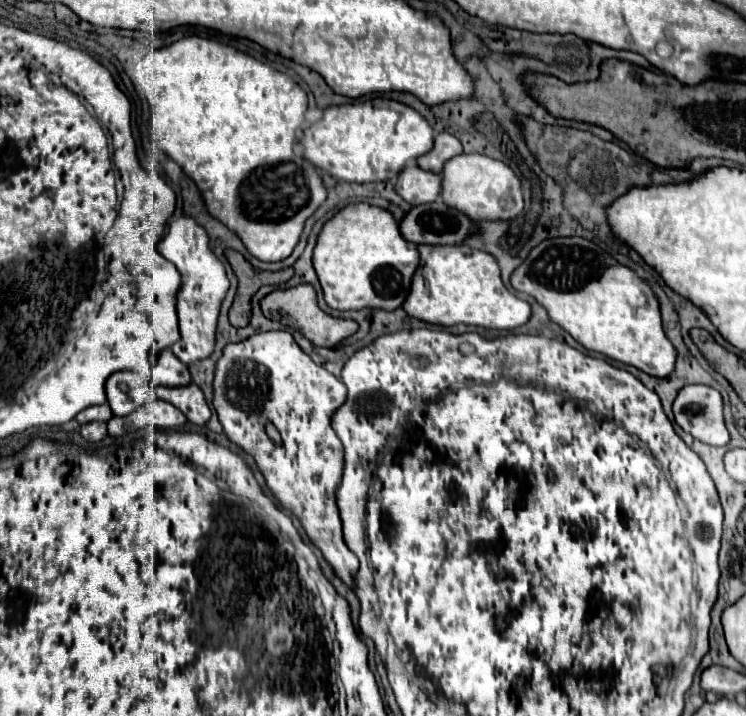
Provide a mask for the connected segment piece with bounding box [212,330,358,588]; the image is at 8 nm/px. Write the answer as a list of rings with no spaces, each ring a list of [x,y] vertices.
[[[280,330],[280,332],[258,332],[258,334],[250,336],[248,340],[242,340],[242,342],[238,342],[238,344],[228,344],[228,346],[224,348],[222,358],[220,358],[218,364],[216,364],[216,376],[214,376],[214,402],[212,402],[212,404],[214,404],[216,412],[218,412],[218,418],[220,418],[220,424],[222,424],[224,432],[226,432],[226,436],[228,436],[232,442],[236,442],[244,452],[248,452],[250,456],[254,456],[254,460],[256,460],[256,464],[258,464],[258,468],[260,468],[260,472],[262,472],[262,476],[264,476],[268,488],[274,492],[274,496],[280,500],[280,504],[282,504],[284,508],[292,510],[292,512],[300,518],[300,522],[302,522],[302,526],[304,526],[308,538],[312,540],[312,544],[314,544],[316,548],[322,550],[324,558],[326,558],[328,564],[334,568],[334,572],[342,578],[344,584],[348,584],[348,586],[352,588],[352,586],[354,586],[352,574],[358,570],[358,558],[348,550],[348,546],[346,546],[346,542],[344,542],[344,536],[342,536],[342,522],[340,522],[340,514],[338,514],[338,506],[336,506],[336,498],[334,498],[334,490],[336,490],[336,486],[338,486],[338,482],[340,482],[340,478],[342,478],[342,444],[340,444],[338,436],[334,434],[334,430],[332,430],[332,426],[330,426],[330,418],[332,418],[334,410],[336,410],[344,400],[346,400],[346,386],[344,386],[338,378],[334,378],[328,370],[324,370],[322,366],[314,364],[312,358],[300,350],[300,346],[294,342],[292,334],[286,332],[286,330]]]

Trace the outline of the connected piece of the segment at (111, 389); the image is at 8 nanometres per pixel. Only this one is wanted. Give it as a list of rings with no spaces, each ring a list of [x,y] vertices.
[[[114,372],[106,380],[106,398],[114,416],[126,416],[134,408],[142,406],[152,392],[148,380],[142,380],[136,372]]]

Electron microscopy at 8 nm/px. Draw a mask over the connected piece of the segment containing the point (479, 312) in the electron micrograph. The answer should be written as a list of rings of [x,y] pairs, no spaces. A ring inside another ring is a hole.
[[[424,244],[424,246],[418,246],[418,250],[420,250],[420,268],[416,270],[412,278],[412,290],[404,302],[404,310],[410,316],[420,318],[428,324],[436,324],[436,326],[454,326],[464,322],[470,326],[484,326],[484,328],[498,328],[498,330],[514,330],[518,326],[524,326],[530,320],[532,316],[530,304],[518,298],[516,294],[512,294],[504,286],[500,278],[500,268],[494,256],[482,250],[474,250],[466,244],[460,244],[460,246],[426,246]]]

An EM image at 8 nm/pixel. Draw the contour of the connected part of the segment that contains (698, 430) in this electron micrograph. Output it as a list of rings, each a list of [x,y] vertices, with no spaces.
[[[686,386],[674,400],[676,424],[696,440],[710,446],[728,446],[730,434],[724,424],[724,402],[710,386]]]

